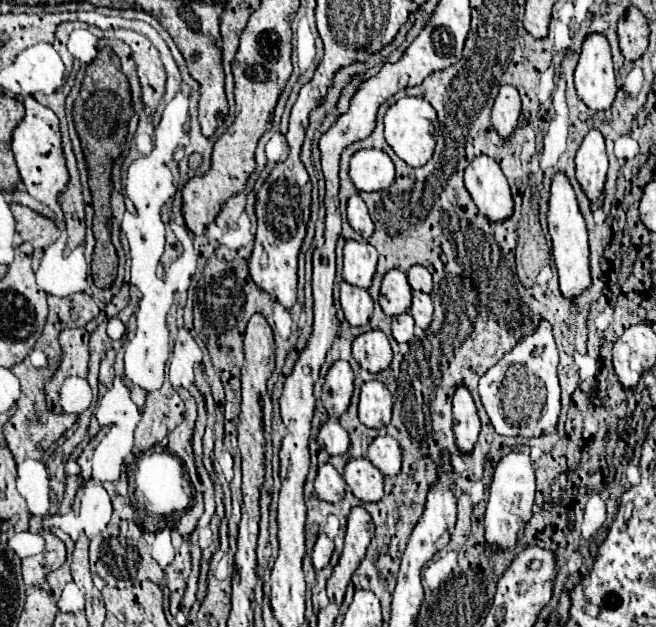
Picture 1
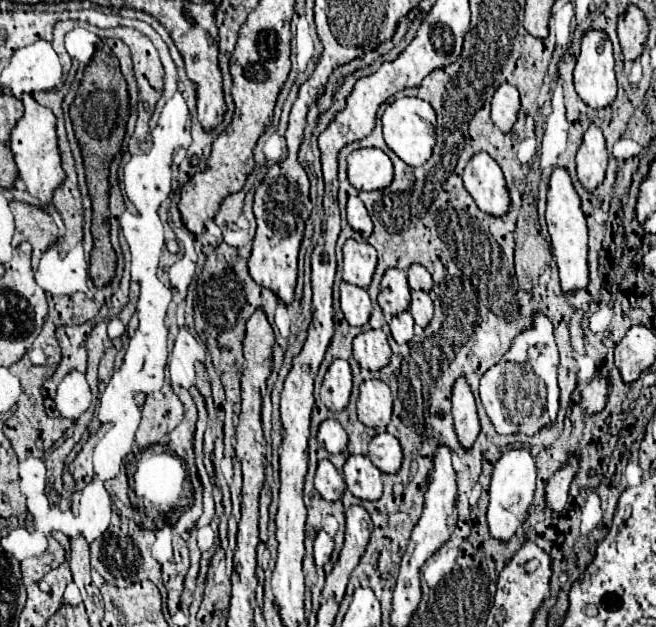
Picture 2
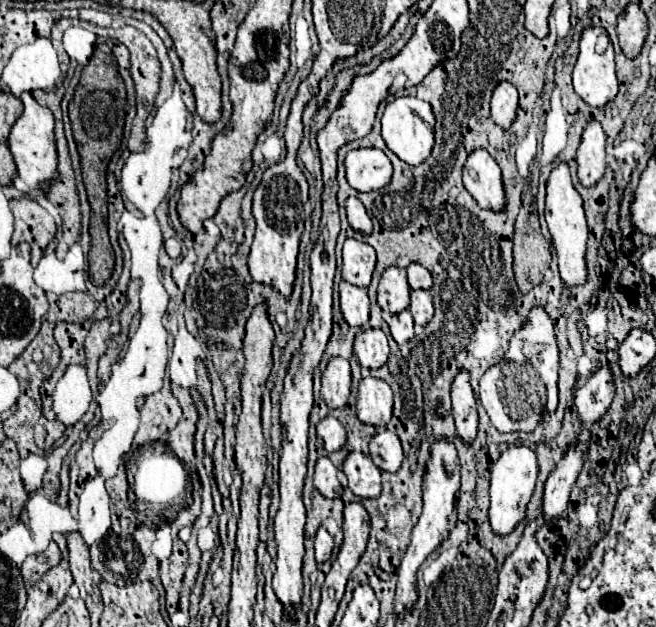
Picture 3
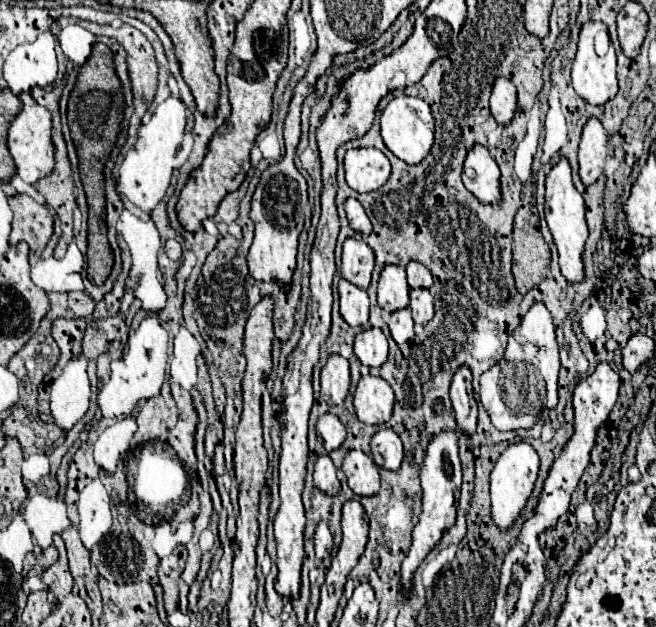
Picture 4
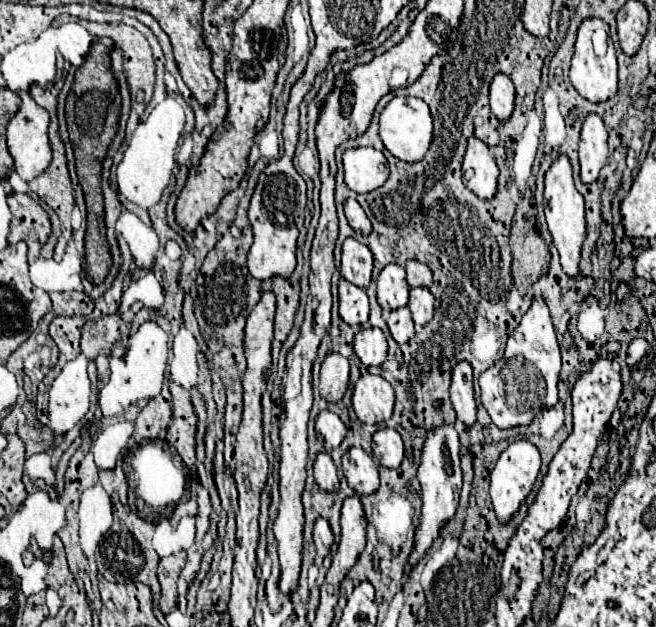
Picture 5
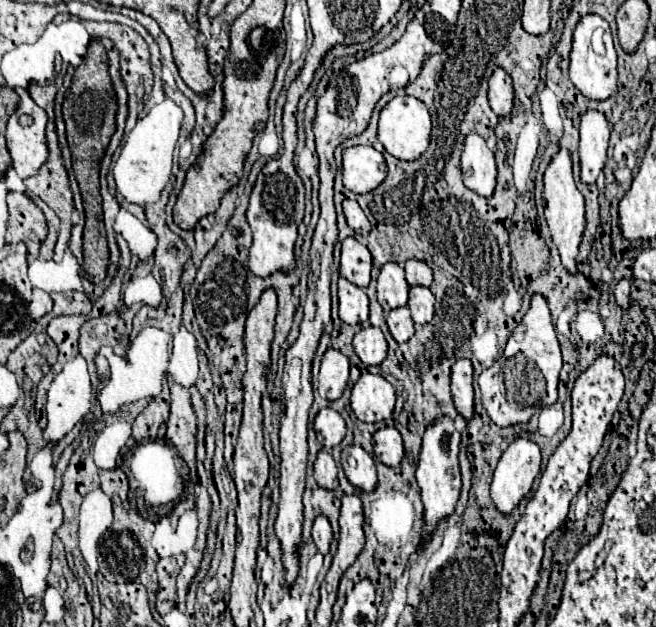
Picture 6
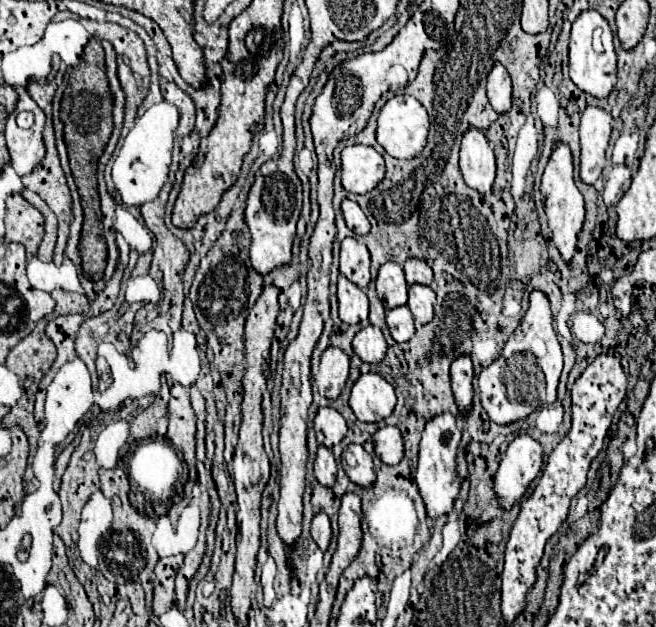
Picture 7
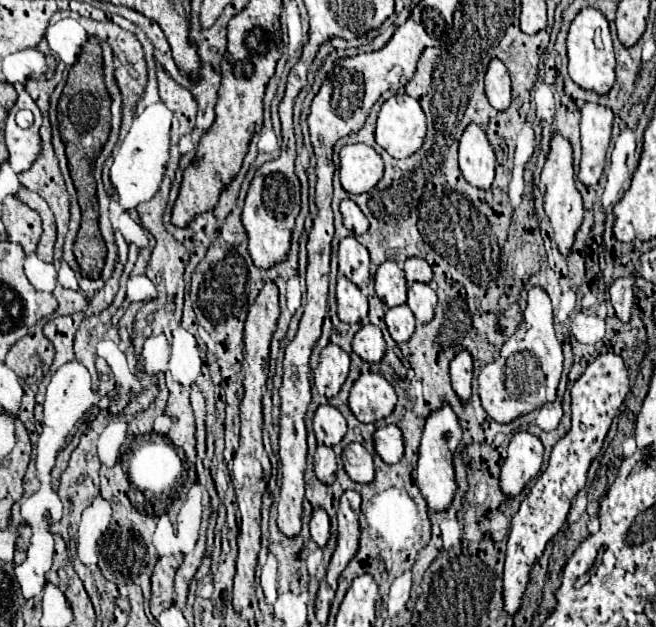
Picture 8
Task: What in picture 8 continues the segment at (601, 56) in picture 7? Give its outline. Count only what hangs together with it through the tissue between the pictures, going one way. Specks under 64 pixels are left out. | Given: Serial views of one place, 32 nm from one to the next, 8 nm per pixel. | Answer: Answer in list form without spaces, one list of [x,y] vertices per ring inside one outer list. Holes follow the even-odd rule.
[[[584,8],[580,14],[574,18],[570,32],[568,32],[568,70],[570,78],[584,90],[592,90],[596,94],[608,94],[610,88],[614,86],[616,74],[616,58],[614,58],[614,48],[612,48],[612,36],[608,28],[608,20],[596,10],[596,8]]]

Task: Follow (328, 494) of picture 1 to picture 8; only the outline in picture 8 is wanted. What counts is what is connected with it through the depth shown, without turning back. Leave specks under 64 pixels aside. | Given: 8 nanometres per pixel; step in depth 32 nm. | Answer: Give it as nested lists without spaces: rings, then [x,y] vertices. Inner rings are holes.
[[[318,444],[318,450],[314,454],[314,472],[322,484],[334,484],[334,480],[336,480],[336,456],[334,456],[332,448]]]

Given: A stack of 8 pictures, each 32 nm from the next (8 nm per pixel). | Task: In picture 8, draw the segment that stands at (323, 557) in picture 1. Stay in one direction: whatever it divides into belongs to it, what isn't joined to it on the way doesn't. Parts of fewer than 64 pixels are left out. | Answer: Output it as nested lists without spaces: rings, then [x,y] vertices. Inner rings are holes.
[[[314,510],[312,520],[310,520],[310,534],[312,534],[312,540],[320,548],[324,548],[328,544],[328,538],[330,538],[330,520],[328,520],[328,514],[324,510]]]

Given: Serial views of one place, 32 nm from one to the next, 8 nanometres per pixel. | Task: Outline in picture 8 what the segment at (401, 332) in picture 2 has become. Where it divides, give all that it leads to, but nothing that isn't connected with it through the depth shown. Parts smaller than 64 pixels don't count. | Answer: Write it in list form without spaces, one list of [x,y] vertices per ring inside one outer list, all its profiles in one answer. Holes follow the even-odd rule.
[[[402,304],[402,306],[394,306],[386,310],[386,326],[390,336],[396,342],[408,342],[410,336],[414,334],[414,314],[412,310]]]

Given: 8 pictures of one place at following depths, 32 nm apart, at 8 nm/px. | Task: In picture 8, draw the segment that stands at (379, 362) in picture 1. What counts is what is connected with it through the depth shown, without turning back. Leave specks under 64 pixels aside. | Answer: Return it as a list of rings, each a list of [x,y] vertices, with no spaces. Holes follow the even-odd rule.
[[[366,324],[362,326],[354,340],[352,340],[352,350],[364,360],[364,362],[380,362],[384,352],[386,352],[386,342],[382,338],[382,330]]]

